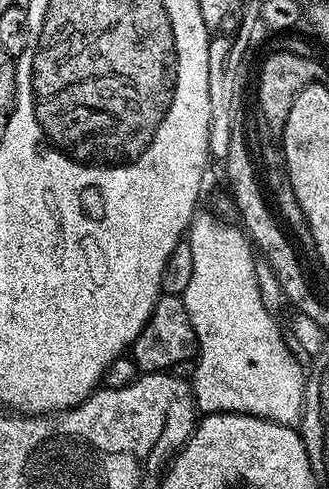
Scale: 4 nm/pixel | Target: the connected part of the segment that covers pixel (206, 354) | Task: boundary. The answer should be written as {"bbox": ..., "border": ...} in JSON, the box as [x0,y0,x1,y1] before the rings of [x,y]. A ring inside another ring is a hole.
{"bbox":[182,210,306,427],"border":[[[203,210],[193,214],[192,224],[186,231],[190,252],[194,252],[194,273],[182,295],[198,347],[196,371],[190,377],[195,409],[204,414],[253,414],[295,427],[304,412],[306,370],[287,346],[281,323],[262,304],[255,276],[257,255],[254,246],[239,225],[231,226],[223,222],[225,219],[219,213]]]}

